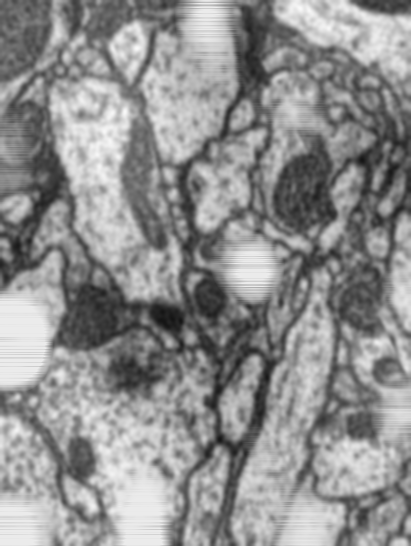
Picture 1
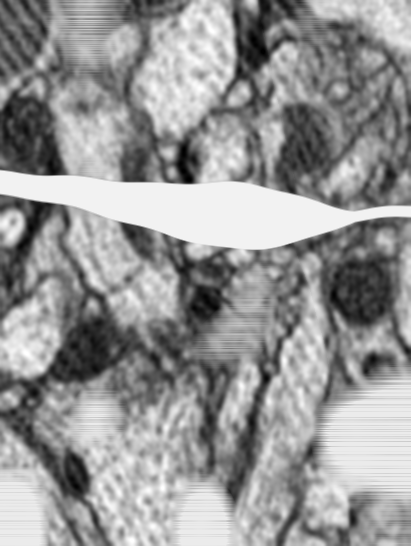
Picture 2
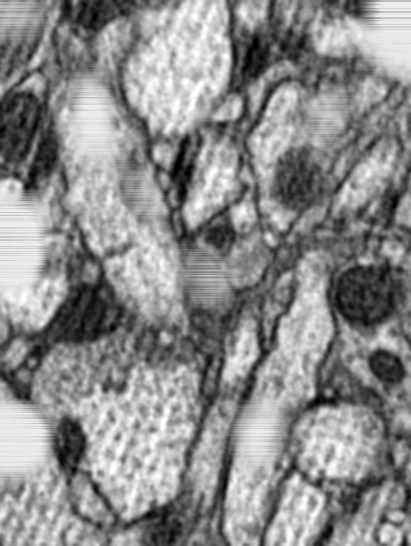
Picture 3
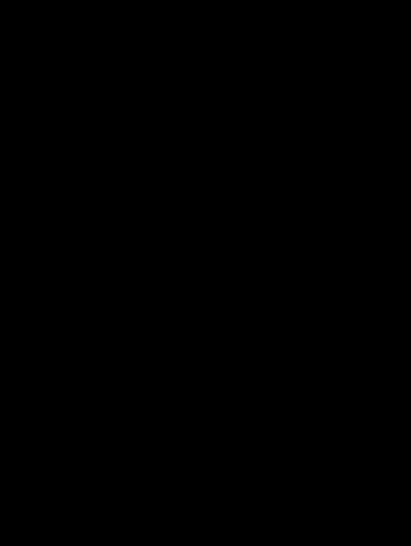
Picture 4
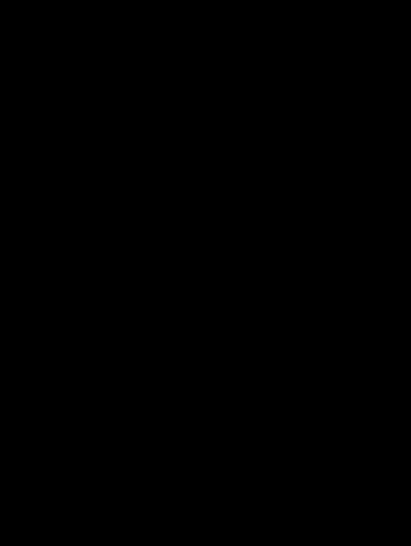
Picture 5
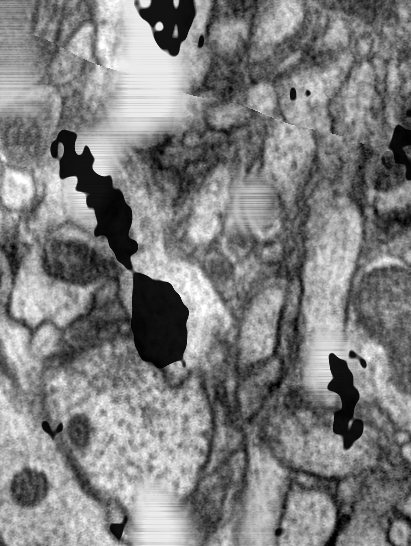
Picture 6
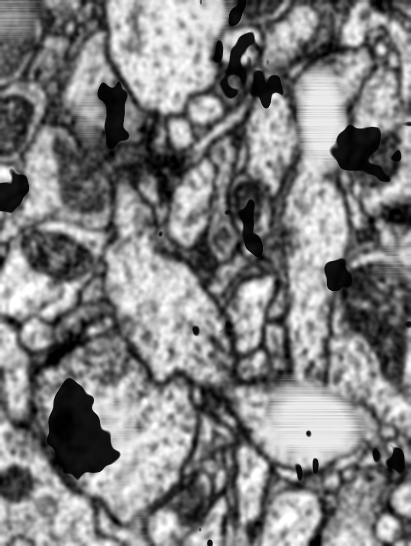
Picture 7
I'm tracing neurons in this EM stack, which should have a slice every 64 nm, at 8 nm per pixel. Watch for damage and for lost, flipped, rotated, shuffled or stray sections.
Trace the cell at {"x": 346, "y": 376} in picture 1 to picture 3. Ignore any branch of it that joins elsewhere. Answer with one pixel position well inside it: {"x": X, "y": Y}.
{"x": 345, "y": 389}

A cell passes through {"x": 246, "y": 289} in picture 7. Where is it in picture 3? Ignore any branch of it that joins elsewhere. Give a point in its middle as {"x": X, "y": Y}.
{"x": 242, "y": 350}

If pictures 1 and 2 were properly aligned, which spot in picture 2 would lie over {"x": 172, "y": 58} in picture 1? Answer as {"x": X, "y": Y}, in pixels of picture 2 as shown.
{"x": 170, "y": 51}

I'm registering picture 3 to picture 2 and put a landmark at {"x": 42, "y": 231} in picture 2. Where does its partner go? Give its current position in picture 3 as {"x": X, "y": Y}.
{"x": 41, "y": 198}

